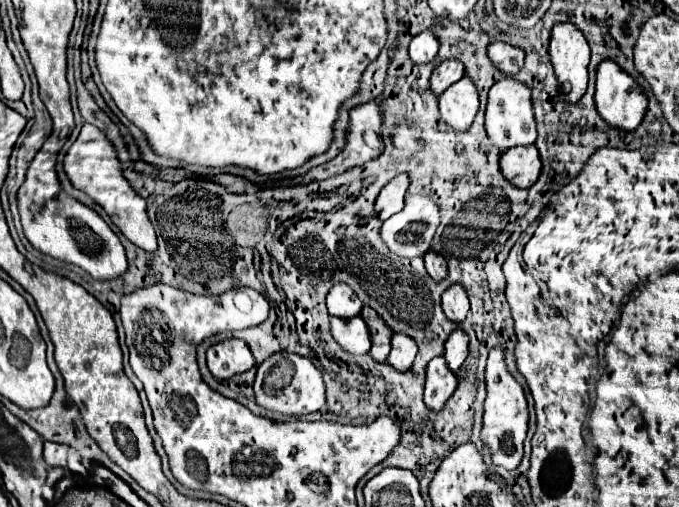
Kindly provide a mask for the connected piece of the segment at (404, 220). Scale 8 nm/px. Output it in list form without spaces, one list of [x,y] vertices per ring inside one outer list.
[[[408,195],[406,207],[384,221],[382,237],[392,253],[400,257],[422,257],[440,225],[440,207],[434,199]]]

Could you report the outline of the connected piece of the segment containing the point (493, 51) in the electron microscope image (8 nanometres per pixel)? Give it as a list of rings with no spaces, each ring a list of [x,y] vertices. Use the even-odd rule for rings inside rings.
[[[494,41],[488,47],[488,57],[490,61],[504,73],[518,73],[524,65],[524,51],[520,47],[514,47],[504,41]]]

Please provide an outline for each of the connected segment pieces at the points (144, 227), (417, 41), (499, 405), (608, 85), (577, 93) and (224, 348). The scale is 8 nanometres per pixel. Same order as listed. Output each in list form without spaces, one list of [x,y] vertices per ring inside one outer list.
[[[88,123],[82,125],[78,139],[72,143],[72,147],[66,153],[64,171],[68,173],[68,177],[76,189],[84,191],[86,195],[90,195],[96,203],[100,203],[104,207],[104,211],[110,215],[112,223],[124,233],[124,237],[128,241],[132,241],[134,245],[140,245],[140,249],[156,251],[156,235],[154,235],[154,227],[146,215],[146,201],[124,179],[114,145],[104,137],[104,133],[98,127],[88,125]]]
[[[422,31],[410,43],[410,57],[414,63],[428,63],[438,55],[440,41],[432,31]]]
[[[496,345],[490,351],[488,365],[486,365],[486,401],[484,401],[484,425],[482,425],[482,439],[492,451],[494,465],[500,465],[508,471],[514,471],[522,461],[522,445],[528,431],[528,405],[524,397],[522,385],[508,373],[504,363],[504,347]]]
[[[606,59],[598,65],[596,71],[596,109],[614,127],[620,127],[624,131],[634,131],[648,107],[648,99],[644,95],[644,89],[626,73],[620,69],[620,65],[612,59]]]
[[[558,23],[552,29],[550,59],[568,101],[578,101],[586,93],[590,47],[580,29],[572,23]]]
[[[224,339],[208,347],[208,367],[216,379],[230,379],[256,365],[248,345],[242,339]]]

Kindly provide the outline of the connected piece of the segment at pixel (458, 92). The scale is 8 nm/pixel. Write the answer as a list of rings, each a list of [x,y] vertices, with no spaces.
[[[462,77],[440,95],[440,113],[456,131],[464,131],[472,125],[478,105],[478,89],[470,77]]]

